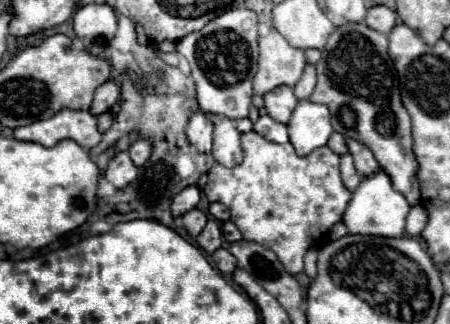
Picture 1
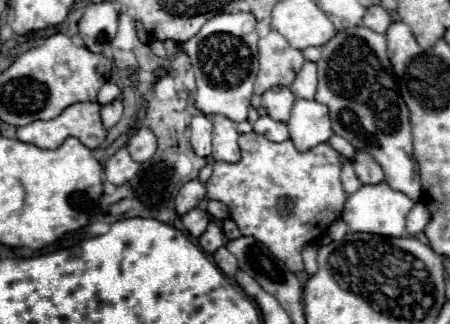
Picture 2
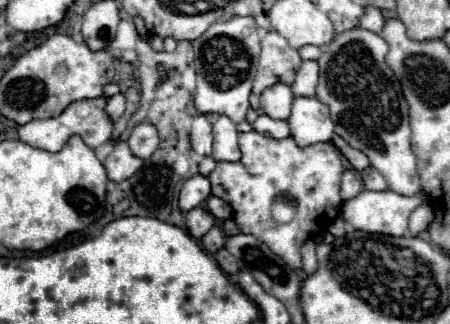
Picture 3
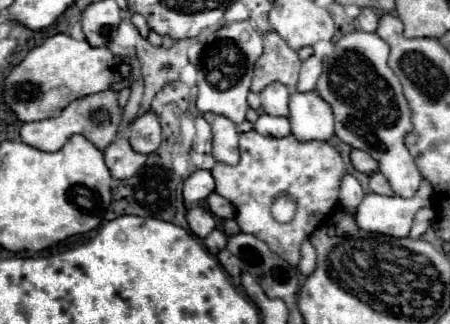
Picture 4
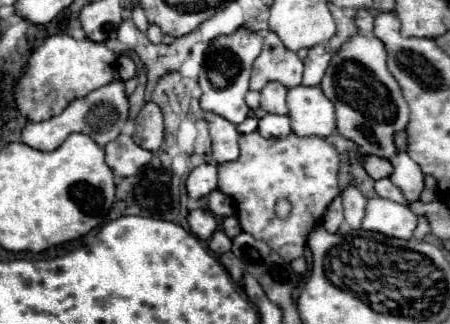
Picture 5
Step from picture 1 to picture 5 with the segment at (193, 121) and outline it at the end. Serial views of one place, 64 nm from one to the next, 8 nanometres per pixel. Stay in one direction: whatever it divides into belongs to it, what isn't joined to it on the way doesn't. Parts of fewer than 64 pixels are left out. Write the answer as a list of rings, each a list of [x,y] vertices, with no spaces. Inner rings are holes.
[[[198,120],[196,128],[198,128],[198,136],[196,136],[196,142],[194,142],[194,152],[210,154],[210,136],[208,136],[206,120]]]

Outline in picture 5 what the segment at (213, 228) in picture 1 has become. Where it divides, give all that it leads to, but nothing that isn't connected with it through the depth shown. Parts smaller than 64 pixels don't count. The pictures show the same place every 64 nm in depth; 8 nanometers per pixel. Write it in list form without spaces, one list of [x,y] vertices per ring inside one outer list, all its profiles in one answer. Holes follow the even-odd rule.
[[[216,230],[214,236],[210,238],[210,244],[208,246],[210,246],[210,250],[214,254],[224,254],[224,252],[228,252],[232,248],[232,240],[222,230]]]

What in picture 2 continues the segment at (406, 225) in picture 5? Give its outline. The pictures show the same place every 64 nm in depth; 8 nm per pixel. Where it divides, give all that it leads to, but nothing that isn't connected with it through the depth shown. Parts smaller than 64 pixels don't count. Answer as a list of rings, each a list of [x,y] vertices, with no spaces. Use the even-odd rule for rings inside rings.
[[[386,182],[376,186],[362,186],[358,192],[348,196],[346,206],[342,210],[342,220],[354,232],[368,232],[380,236],[404,236],[406,234],[406,214],[414,208],[414,200],[404,196],[402,192],[392,190]]]

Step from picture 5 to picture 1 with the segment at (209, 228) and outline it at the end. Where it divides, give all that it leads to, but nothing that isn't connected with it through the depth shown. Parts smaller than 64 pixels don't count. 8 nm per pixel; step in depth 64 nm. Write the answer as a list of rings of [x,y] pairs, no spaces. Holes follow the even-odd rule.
[[[194,208],[194,210],[190,210],[190,212],[186,212],[186,214],[182,216],[182,222],[184,222],[184,228],[188,230],[188,234],[190,234],[192,238],[196,238],[196,236],[202,232],[202,228],[206,226],[208,216],[206,216],[202,210]]]

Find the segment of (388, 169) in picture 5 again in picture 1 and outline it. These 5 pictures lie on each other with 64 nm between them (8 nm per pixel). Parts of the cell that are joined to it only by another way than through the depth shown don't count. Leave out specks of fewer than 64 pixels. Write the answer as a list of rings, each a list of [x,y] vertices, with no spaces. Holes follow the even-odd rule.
[[[334,132],[334,134],[330,136],[328,146],[330,146],[330,148],[336,152],[336,154],[344,154],[344,152],[348,152],[348,146],[346,146],[344,136],[342,136],[342,134],[338,134],[338,132]]]

